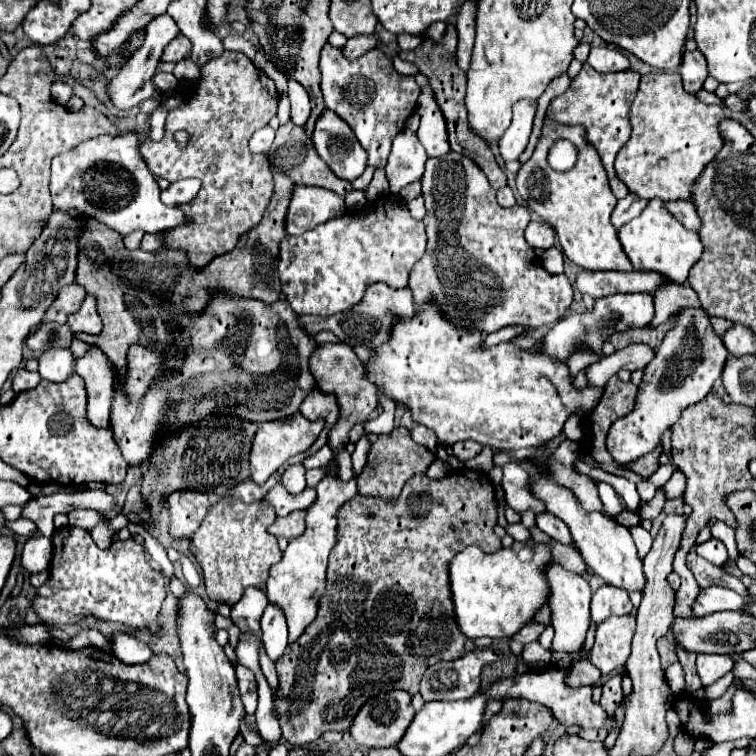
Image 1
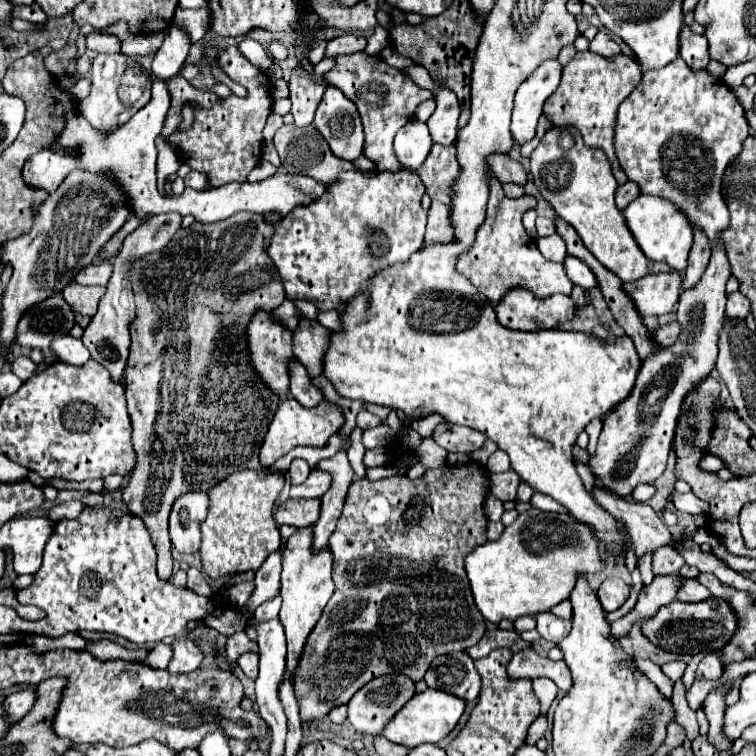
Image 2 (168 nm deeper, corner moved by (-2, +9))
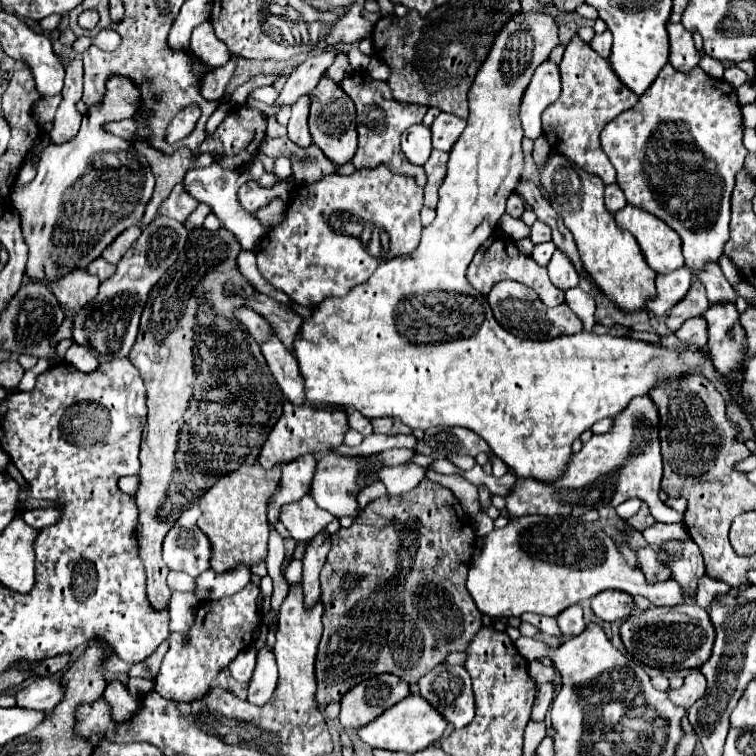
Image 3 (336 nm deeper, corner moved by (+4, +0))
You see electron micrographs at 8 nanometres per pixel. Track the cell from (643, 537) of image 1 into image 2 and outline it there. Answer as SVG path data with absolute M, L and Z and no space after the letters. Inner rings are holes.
M646 552L642 556L638 556L638 562L636 562L638 570L640 570L640 576L642 576L642 582L644 586L652 582L654 574L652 574L652 552Z

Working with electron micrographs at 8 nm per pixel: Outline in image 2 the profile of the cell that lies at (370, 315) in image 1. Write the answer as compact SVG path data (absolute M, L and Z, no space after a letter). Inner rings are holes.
M284 300L284 302L274 310L274 316L276 316L280 322L284 322L284 326L286 326L288 330L294 330L294 328L300 324L300 318L302 318L304 314L294 306L292 300Z

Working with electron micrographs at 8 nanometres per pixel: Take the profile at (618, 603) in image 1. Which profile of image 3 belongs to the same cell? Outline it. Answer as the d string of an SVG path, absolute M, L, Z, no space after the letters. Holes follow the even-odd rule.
M602 591L592 599L592 611L602 621L620 621L632 615L634 599L622 591Z

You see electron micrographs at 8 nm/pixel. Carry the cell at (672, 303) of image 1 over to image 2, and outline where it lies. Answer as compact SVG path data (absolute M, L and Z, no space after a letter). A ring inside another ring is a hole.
M552 126L530 156L530 180L538 188L540 196L550 202L554 212L578 232L584 246L596 256L596 260L600 260L622 282L632 282L648 274L672 270L668 264L648 262L642 250L638 250L636 240L632 238L626 220L622 218L622 212L614 204L618 182L612 176L606 154L602 150L584 146L580 132L574 134L576 146L570 152L562 152L558 148L558 134L560 128Z

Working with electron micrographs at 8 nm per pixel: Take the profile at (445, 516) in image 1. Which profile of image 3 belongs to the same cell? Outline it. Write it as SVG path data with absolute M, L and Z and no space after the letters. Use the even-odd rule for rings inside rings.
M424 479L414 491L408 491L400 497L394 495L384 495L376 501L372 501L348 529L338 529L334 535L330 535L332 549L330 555L322 567L320 583L322 583L322 603L324 603L324 635L318 647L316 655L316 679L318 679L318 705L330 705L334 701L340 701L342 695L352 689L356 683L368 679L370 675L380 675L380 673L392 673L404 679L406 683L418 683L422 675L426 675L434 665L442 663L448 653L452 651L466 651L470 645L472 637L478 633L482 627L482 613L478 607L474 607L474 601L470 599L470 593L466 589L466 575L468 575L468 565L472 561L472 551L474 551L474 525L468 515L464 515L464 509L460 507L458 499L454 493L440 483Z

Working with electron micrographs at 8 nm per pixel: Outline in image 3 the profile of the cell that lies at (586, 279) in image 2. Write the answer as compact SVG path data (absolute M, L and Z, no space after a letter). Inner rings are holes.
M554 251L550 263L548 263L548 273L550 279L556 287L560 287L562 291L572 289L578 285L578 273L574 269L574 265L570 263L570 259L566 259L566 255L562 251Z

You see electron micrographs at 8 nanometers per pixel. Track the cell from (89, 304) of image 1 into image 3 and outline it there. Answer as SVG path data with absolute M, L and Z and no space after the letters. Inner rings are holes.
M84 269L72 271L70 275L64 275L62 279L50 283L52 293L68 315L74 315L78 309L82 309L98 293L98 285L98 277L90 275Z

